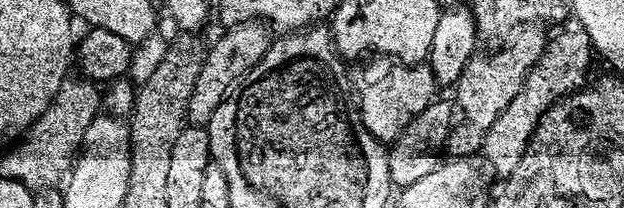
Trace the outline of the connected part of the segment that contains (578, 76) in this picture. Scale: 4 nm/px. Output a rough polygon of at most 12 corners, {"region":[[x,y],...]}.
{"region":[[587,32],[547,41],[484,139],[497,177],[524,157],[541,116],[585,87]]}

